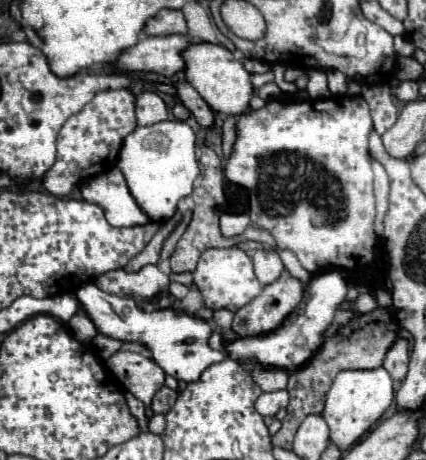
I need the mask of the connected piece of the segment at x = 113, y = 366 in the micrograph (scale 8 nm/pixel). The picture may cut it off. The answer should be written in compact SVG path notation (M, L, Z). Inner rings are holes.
M119 350L117 354L113 354L105 362L105 368L119 388L131 392L145 404L147 418L153 416L151 398L164 385L165 372L151 358L129 350Z

